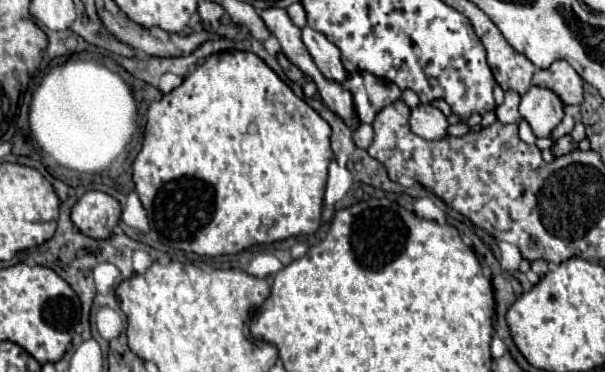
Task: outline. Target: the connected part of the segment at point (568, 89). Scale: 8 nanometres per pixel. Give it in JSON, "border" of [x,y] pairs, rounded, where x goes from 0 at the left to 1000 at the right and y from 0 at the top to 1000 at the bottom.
{"border":[[[922,161],[902,188],[889,188],[879,210],[883,231],[906,237],[926,258],[932,280],[962,280],[962,210],[955,194],[936,167]]]}

